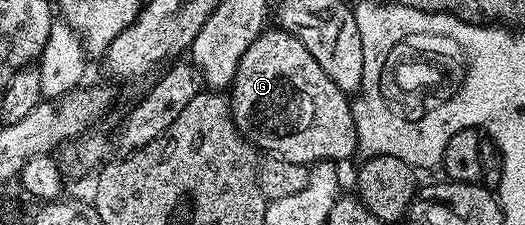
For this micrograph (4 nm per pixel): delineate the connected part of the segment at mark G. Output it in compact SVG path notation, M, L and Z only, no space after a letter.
M267 29L264 30L263 34L258 35L253 41L253 45L249 45L249 49L245 49L245 57L241 57L241 61L237 65L237 71L229 88L231 120L234 121L235 127L249 140L252 147L267 155L281 157L285 161L314 165L324 161L340 161L339 159L347 159L351 154L356 154L355 112L352 104L349 102L348 96L337 85L333 85L333 81L329 81L329 77L321 69L321 65L317 65L317 61L313 61L313 55L309 53L309 49L305 49L305 45L301 45L301 41L297 37L293 37L288 31L282 29L274 30Z

